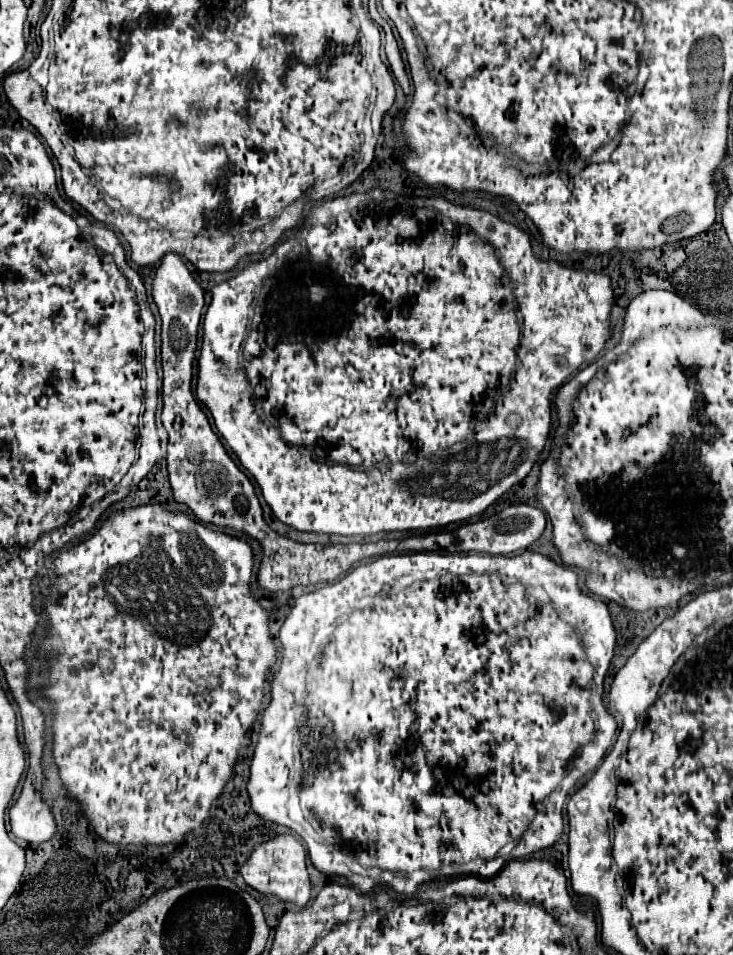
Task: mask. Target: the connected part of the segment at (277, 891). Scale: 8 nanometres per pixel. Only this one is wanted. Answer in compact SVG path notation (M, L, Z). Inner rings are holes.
M277 834L277 836L269 838L267 842L259 844L251 852L247 862L241 866L241 876L251 888L265 892L265 894L275 894L281 900L293 902L299 908L303 908L311 898L305 858L307 856L305 856L305 850L303 850L299 840L295 840L291 834Z

